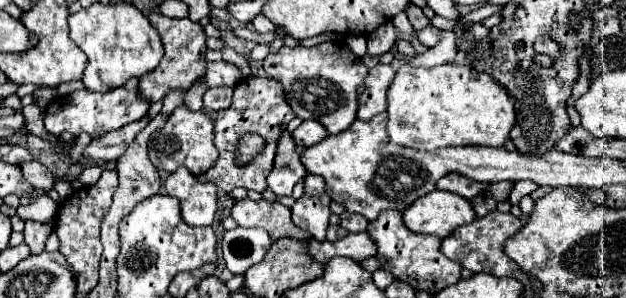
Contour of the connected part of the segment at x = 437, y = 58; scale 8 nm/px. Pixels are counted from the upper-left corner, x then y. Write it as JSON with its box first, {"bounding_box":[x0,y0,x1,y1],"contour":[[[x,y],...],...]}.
{"bounding_box":[408,30,456,68],"contour":[[[446,30],[442,32],[442,38],[440,42],[430,48],[428,52],[420,54],[420,56],[414,56],[408,60],[410,66],[424,66],[424,68],[432,68],[436,64],[450,64],[454,62],[454,56],[456,56],[456,36],[454,32]]]}

